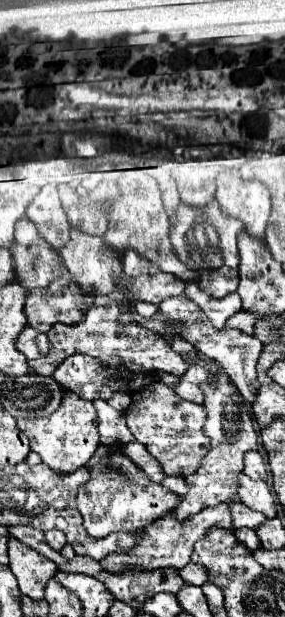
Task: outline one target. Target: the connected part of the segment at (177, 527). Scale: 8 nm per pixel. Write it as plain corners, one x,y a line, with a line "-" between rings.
221,503
217,507
207,507
205,511
199,511
197,515
191,515
189,519
183,519
183,521
179,521
177,515
173,515
173,511
163,515
161,519
157,519
157,523
151,523
149,527
145,527
141,531
141,539
139,539
137,547
133,547
133,551
107,555
107,559
101,561
101,567
109,573
127,573
129,569
153,571
153,569
161,569
161,567
181,569
191,561
193,545
199,539
203,539
203,535
205,535
205,531
209,531
209,527
233,529
231,513
229,513
229,507
225,503

